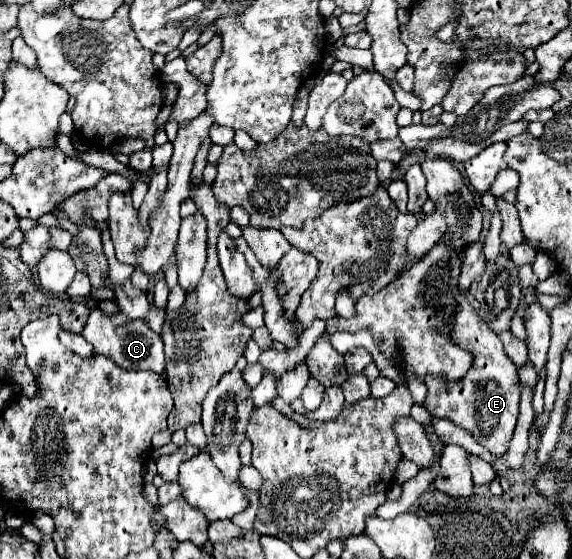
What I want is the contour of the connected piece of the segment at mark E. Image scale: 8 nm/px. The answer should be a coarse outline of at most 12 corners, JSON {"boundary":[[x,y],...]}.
{"boundary":[[459,294],[459,382],[427,376],[425,408],[503,456],[519,414],[517,368]]}

